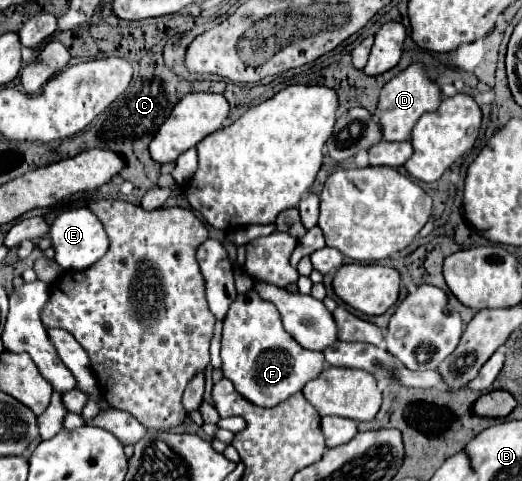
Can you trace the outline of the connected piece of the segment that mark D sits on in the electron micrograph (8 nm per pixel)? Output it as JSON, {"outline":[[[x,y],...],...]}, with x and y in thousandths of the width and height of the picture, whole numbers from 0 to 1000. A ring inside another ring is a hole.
{"outline":[[[791,131],[776,148],[768,148],[761,160],[753,160],[726,198],[726,218],[722,218],[722,239],[726,239],[726,260],[734,272],[738,293],[780,293],[787,285],[791,260],[803,252],[810,235],[833,231],[845,214],[845,193],[841,177],[830,173],[807,135]]]}

